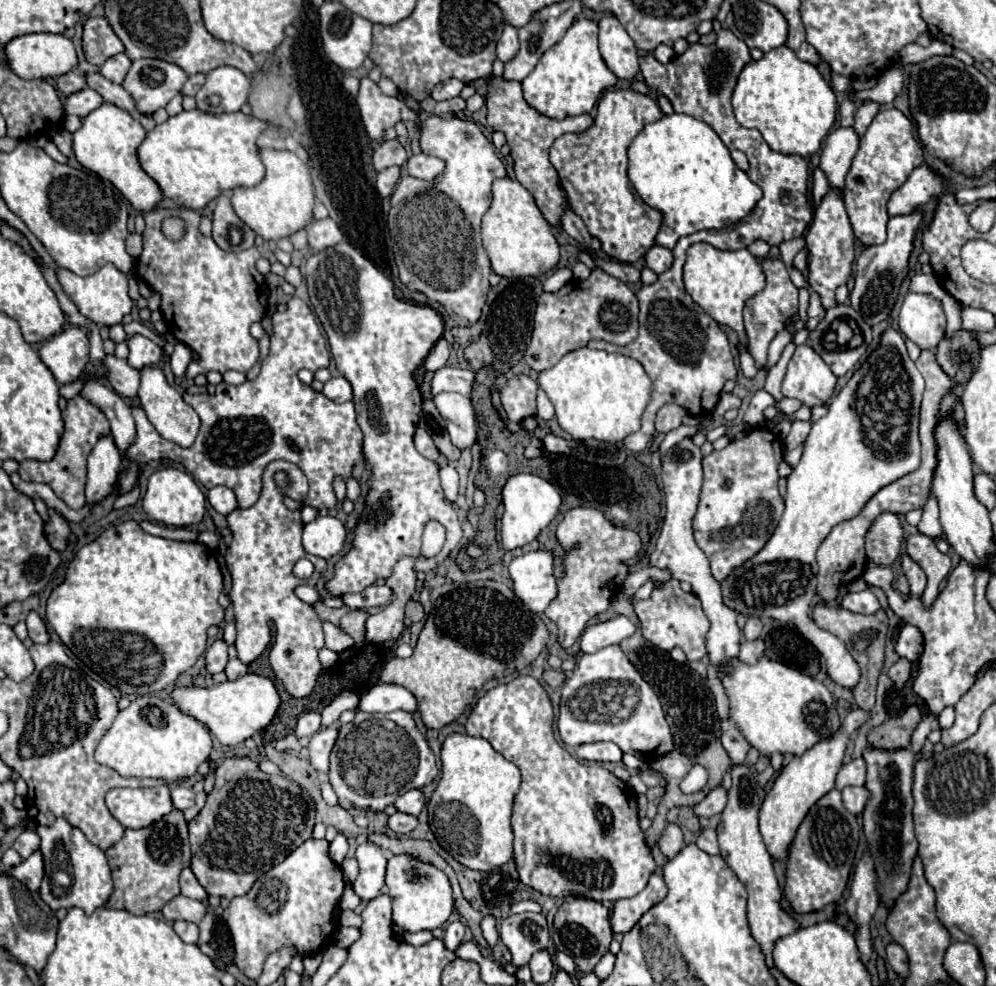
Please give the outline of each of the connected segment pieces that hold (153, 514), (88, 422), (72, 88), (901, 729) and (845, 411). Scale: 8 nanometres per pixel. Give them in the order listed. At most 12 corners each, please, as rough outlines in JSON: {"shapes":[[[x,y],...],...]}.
{"shapes":[[[189,472],[151,474],[143,510],[165,526],[195,526],[205,496]],[[81,396],[63,410],[49,462],[23,460],[19,476],[45,482],[71,508],[85,504],[87,456],[109,434]],[[77,70],[55,78],[61,94],[73,94],[87,88]],[[917,706],[871,728],[867,742],[897,750],[921,722]],[[887,328],[787,480],[735,612],[795,624],[847,690],[857,662],[805,614],[815,552],[919,468],[923,384]]]}

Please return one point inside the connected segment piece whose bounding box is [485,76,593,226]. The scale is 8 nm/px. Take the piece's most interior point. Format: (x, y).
(529, 135)

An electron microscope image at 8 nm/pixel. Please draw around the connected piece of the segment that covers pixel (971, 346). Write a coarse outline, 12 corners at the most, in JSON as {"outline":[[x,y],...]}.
{"outline":[[963,330],[937,346],[939,366],[965,384],[979,362],[979,342]]}

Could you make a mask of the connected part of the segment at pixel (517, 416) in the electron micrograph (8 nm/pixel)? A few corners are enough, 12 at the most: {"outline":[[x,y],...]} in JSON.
{"outline":[[517,374],[499,390],[511,422],[537,412],[537,382]]}

